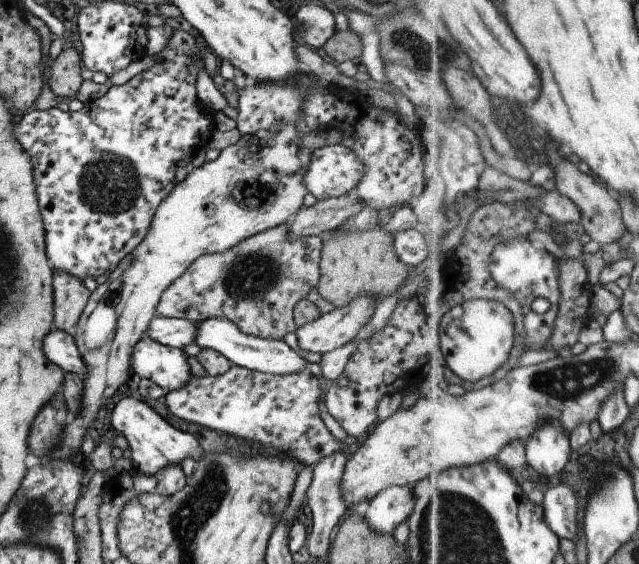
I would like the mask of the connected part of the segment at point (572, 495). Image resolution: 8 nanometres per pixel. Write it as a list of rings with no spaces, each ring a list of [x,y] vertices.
[[[555,484],[545,488],[543,509],[545,523],[561,539],[576,542],[579,530],[579,499],[577,493],[567,484]]]

